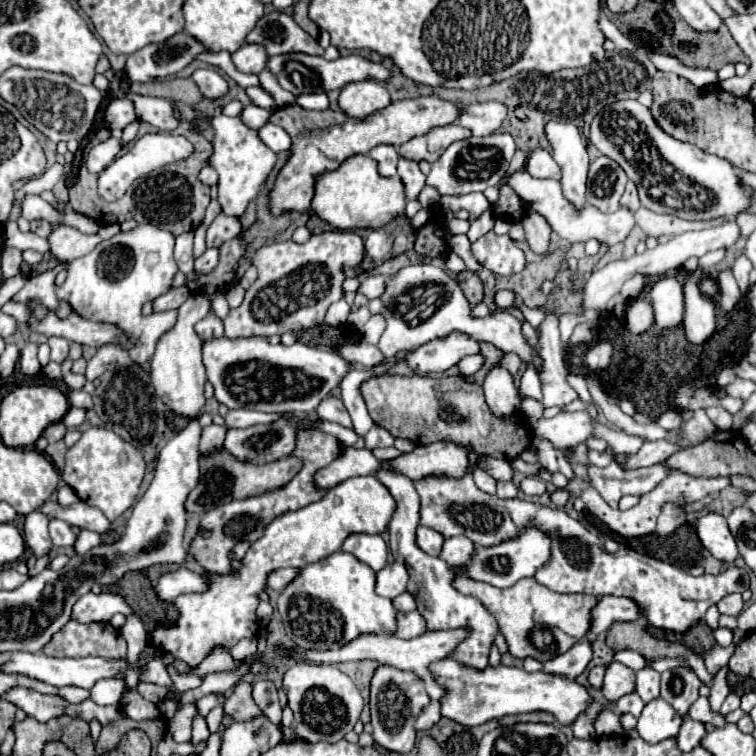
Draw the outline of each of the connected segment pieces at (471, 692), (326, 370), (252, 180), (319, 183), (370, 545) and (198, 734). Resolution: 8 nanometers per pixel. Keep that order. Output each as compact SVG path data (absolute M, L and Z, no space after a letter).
M450 658L430 664L430 672L436 676L436 682L442 688L448 688L446 698L442 698L442 716L464 726L478 726L506 714L524 714L536 710L550 712L560 724L570 726L582 712L588 710L590 704L594 704L594 698L578 682L564 676L548 676L544 672L530 674L526 670L506 666L488 666L484 672L476 672Z
M262 336L250 338L210 338L202 342L206 378L214 386L216 400L230 410L246 408L258 412L312 412L320 400L332 392L352 364L330 350L320 350L294 342L292 346L270 344Z
M220 114L220 116L214 116L210 120L210 124L214 128L214 142L212 142L214 154L210 156L208 164L220 176L218 202L226 214L240 218L242 212L246 210L248 202L256 198L260 186L266 182L266 176L276 162L276 154L268 146L264 146L260 142L260 138L256 136L256 130L246 128L238 116L228 118L228 116Z
M350 156L336 170L324 172L316 178L314 198L310 210L338 230L382 228L398 214L404 214L406 198L400 178L382 178L376 172L376 162L368 156Z
M352 534L342 546L344 552L354 554L358 560L368 564L372 570L384 568L388 560L388 546L382 540L382 536L370 536L370 534Z
M198 716L194 720L194 728L192 728L192 738L194 738L194 748L198 748L206 738L210 736L210 730L206 726L206 720L202 716Z

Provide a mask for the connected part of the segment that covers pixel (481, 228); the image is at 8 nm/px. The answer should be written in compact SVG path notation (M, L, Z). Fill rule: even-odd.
M486 210L482 216L478 216L472 224L470 224L470 230L468 230L468 240L470 242L476 242L480 236L484 236L486 232L490 232L494 228L494 222L496 222L496 216L492 210Z

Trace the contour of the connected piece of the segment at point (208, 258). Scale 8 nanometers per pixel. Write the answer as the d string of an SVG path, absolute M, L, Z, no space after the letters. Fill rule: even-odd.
M208 248L200 258L196 258L194 268L198 272L210 272L216 264L218 264L218 250L216 248Z

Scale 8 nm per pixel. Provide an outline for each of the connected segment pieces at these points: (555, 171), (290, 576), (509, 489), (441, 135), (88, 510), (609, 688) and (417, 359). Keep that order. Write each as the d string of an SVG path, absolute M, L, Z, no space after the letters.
M536 148L532 152L532 156L528 158L526 170L534 176L534 178L552 178L552 180L560 180L562 178L562 168L556 164L556 160L550 156L550 152Z
M278 568L278 570L274 570L274 572L268 574L266 584L268 584L268 588L282 592L284 586L296 578L296 572L298 572L296 568Z
M498 482L498 492L496 496L500 498L516 498L518 496L518 486L514 482Z
M446 124L446 126L438 126L438 128L432 128L430 132L422 134L422 136L414 136L410 138L408 142L404 142L398 152L400 156L404 158L410 158L410 160L426 160L426 162L432 162L432 160L438 160L442 156L442 152L456 140L464 140L468 138L470 132L466 128L460 128L460 124Z
M48 500L42 508L40 508L44 514L48 514L50 518L60 518L68 524L74 524L78 528L86 528L86 530L94 530L98 534L104 534L104 532L112 532L112 524L110 520L98 510L98 508L92 508L84 502L78 502L78 504L72 504L68 508L62 508L58 502L52 502Z
M612 662L608 664L606 676L604 676L604 686L602 686L602 694L608 702L616 702L618 698L632 694L636 690L636 674L634 670L630 670L624 664Z
M452 334L448 336L448 340L432 340L414 352L408 352L402 360L408 364L408 368L412 368L418 374L438 374L458 364L460 358L478 352L480 348L476 340Z

